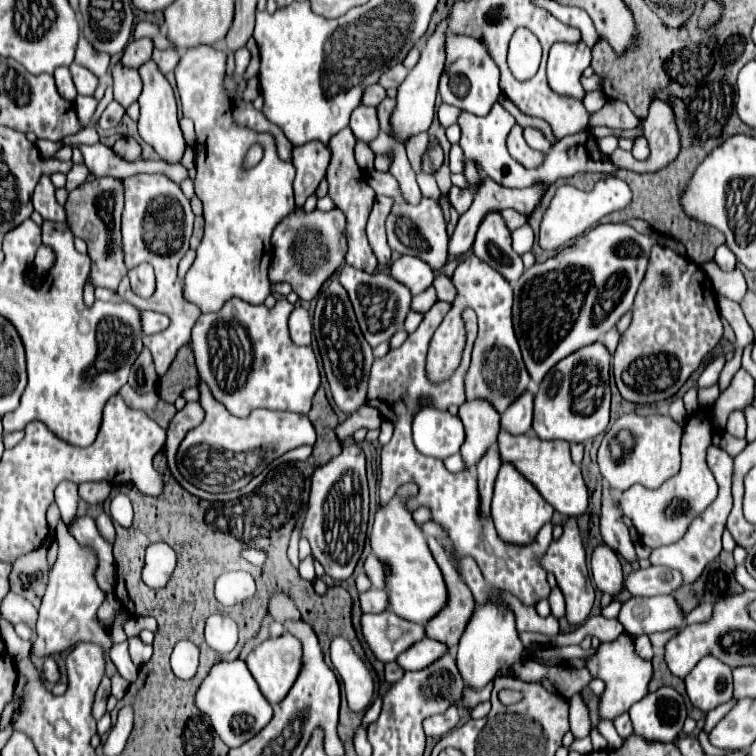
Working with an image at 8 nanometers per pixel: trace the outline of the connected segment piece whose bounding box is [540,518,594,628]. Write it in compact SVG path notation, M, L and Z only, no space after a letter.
M568 518L568 522L564 524L564 534L554 540L550 544L550 548L546 550L546 554L540 558L540 566L554 574L556 576L556 582L566 598L566 620L572 628L580 626L590 610L592 610L592 604L594 604L594 588L590 584L590 576L588 576L588 566L586 566L586 550L584 550L584 544L582 544L582 538L580 538L580 528L578 528L578 522L574 518Z

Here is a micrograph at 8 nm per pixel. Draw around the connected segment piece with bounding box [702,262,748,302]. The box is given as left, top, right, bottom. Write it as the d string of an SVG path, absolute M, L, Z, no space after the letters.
M708 262L702 266L704 272L708 274L714 290L734 302L742 302L742 298L746 296L748 288L746 288L746 280L742 276L742 272L736 268L734 272L722 272L714 262Z

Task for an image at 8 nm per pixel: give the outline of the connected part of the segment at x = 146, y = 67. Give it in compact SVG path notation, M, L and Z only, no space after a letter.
M148 60L148 62L144 62L140 66L140 76L142 76L142 82L144 82L144 90L142 90L140 98L138 98L138 102L140 102L138 132L140 132L144 142L154 146L154 150L162 156L162 160L178 162L182 152L184 152L186 142L184 142L182 130L178 126L178 104L176 104L174 88L170 86L170 82L160 72L160 68L158 68L158 64L154 60Z

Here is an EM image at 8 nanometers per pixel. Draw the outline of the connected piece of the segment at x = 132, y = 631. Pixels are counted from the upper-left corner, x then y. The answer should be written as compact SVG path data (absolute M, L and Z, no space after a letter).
M132 617L124 626L128 637L139 636L142 629L148 629L155 633L157 628L158 624L154 617Z

